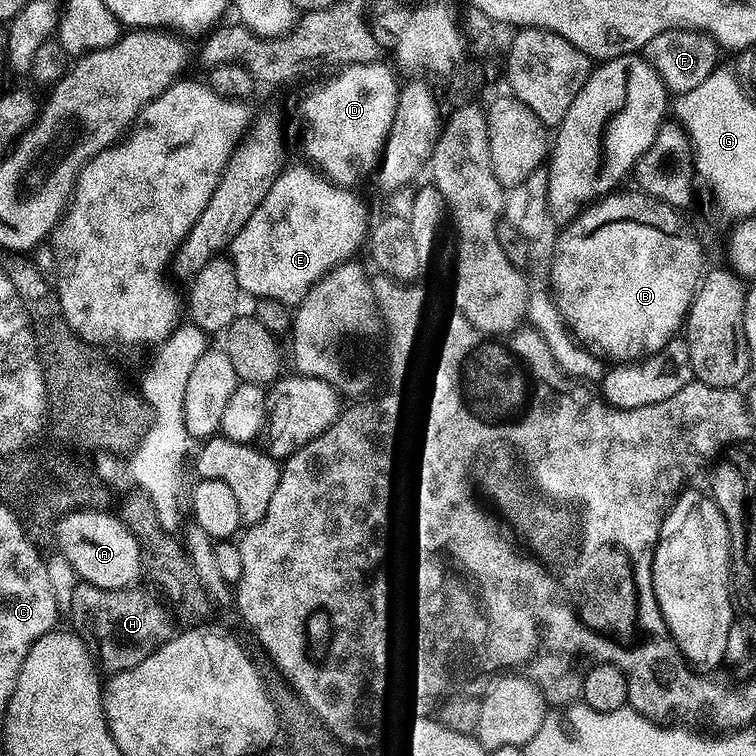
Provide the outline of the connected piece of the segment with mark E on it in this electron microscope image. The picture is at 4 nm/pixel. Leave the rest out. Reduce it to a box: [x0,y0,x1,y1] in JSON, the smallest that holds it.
[230,164,369,306]

